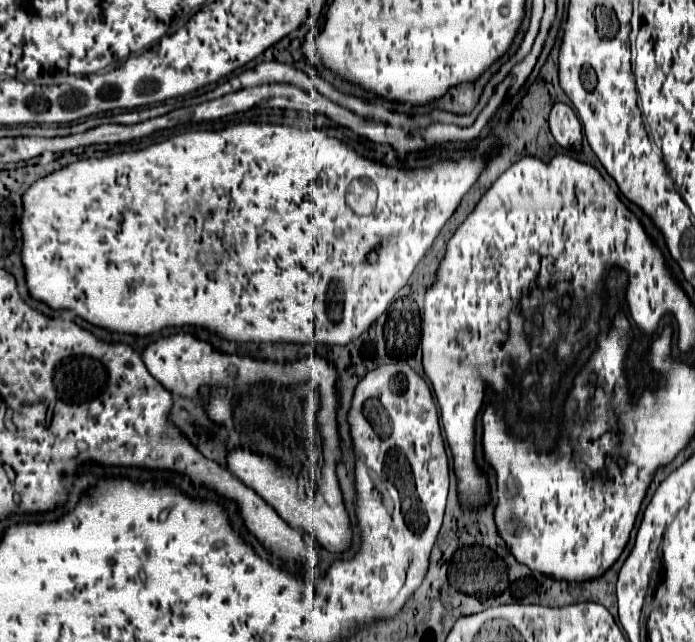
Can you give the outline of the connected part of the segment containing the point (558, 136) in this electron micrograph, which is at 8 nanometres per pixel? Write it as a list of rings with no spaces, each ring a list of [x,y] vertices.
[[[556,102],[552,106],[548,124],[550,124],[550,132],[552,132],[554,140],[560,146],[572,148],[572,150],[580,150],[580,144],[582,144],[582,126],[580,126],[580,120],[578,120],[576,112],[568,104]]]

